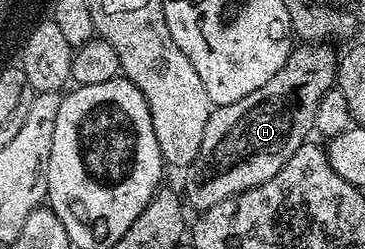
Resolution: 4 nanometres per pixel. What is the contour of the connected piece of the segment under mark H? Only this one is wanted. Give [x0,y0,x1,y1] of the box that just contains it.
[184,42,339,213]

